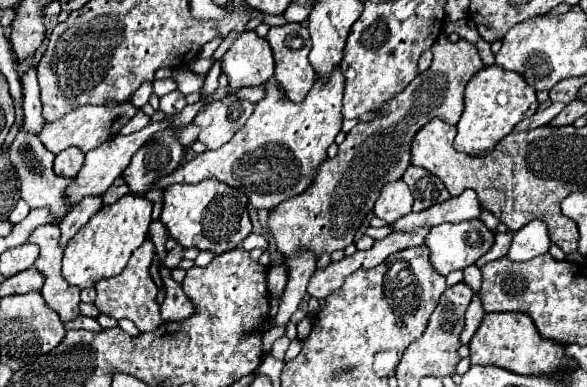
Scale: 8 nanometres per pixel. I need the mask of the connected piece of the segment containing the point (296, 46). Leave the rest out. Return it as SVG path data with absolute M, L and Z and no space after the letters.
M288 22L284 26L272 26L266 40L268 40L268 44L270 44L272 52L274 52L274 62L276 62L274 78L286 90L290 100L302 102L302 98L306 98L308 90L312 88L312 84L316 80L316 72L308 62L308 52L310 52L308 26L304 22Z

